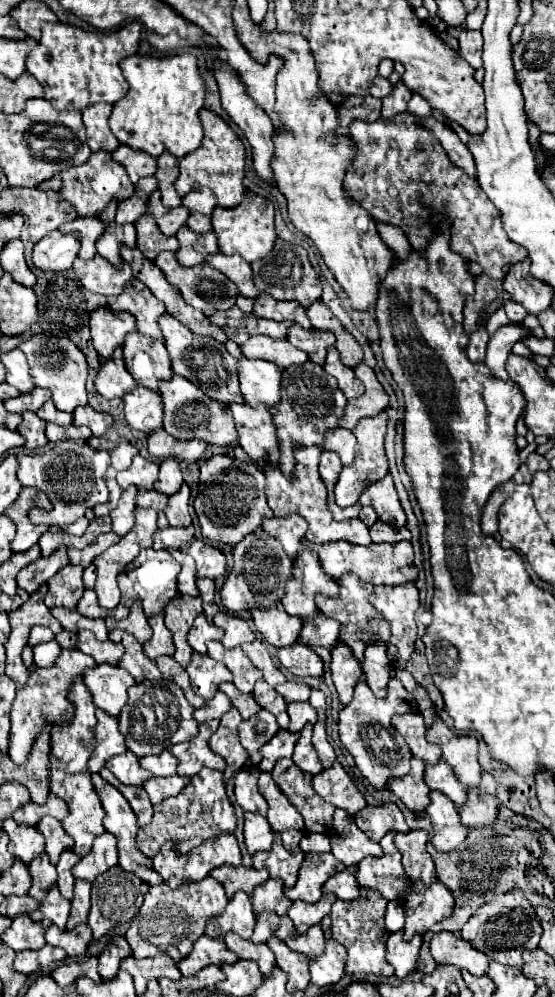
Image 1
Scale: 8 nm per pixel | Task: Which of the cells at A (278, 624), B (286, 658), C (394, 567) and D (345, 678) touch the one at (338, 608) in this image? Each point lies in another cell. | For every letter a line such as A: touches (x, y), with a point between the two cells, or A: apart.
A: apart
B: apart
C: touches (358, 578)
D: touches (350, 649)

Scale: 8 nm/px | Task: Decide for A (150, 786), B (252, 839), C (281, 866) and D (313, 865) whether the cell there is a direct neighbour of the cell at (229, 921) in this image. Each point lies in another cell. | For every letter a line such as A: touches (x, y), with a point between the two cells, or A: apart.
A: apart
B: apart
C: apart
D: apart

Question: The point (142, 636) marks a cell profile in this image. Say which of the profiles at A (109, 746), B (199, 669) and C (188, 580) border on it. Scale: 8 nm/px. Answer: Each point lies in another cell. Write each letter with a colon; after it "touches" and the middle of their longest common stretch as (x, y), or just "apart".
A: apart
B: apart
C: apart

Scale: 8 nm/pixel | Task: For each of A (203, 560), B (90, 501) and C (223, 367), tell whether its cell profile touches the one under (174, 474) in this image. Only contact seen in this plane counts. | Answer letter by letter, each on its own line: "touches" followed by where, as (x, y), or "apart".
A: apart
B: apart
C: apart

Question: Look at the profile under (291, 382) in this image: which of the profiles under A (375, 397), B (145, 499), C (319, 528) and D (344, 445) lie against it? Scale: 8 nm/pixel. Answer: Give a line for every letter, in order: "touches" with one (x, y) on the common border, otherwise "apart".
A: touches (343, 414)
B: apart
C: touches (295, 461)
D: touches (326, 431)

